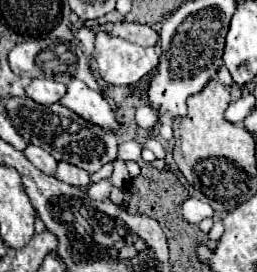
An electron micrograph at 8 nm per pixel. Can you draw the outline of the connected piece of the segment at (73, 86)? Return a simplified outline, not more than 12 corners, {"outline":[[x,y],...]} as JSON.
{"outline":[[79,79],[59,103],[101,129],[121,127],[99,91]]}

